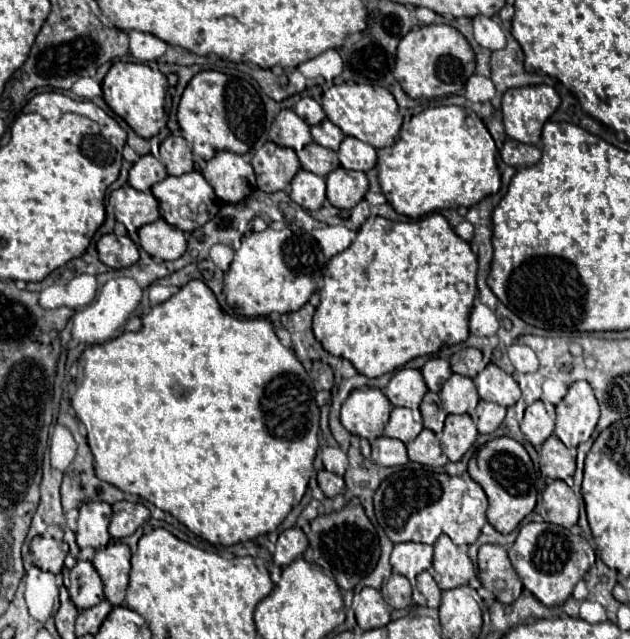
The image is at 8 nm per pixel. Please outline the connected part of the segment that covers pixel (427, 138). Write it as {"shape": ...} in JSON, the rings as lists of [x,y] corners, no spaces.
{"shape":[[[449,105],[449,107],[431,107],[431,109],[425,109],[417,115],[413,115],[407,123],[403,123],[401,127],[401,137],[395,145],[391,147],[385,147],[379,151],[379,161],[377,161],[377,169],[379,169],[379,183],[381,183],[381,191],[383,195],[387,197],[387,201],[393,205],[393,209],[399,213],[399,215],[405,215],[405,217],[411,217],[411,219],[417,219],[417,217],[423,217],[423,215],[429,215],[435,211],[441,211],[443,209],[457,209],[457,207],[471,207],[475,203],[479,203],[483,197],[487,195],[493,195],[499,191],[501,187],[501,175],[497,171],[497,147],[495,147],[495,141],[489,133],[484,121],[479,119],[479,122],[475,121],[475,117],[463,109],[463,107],[457,107],[457,105]]]}

